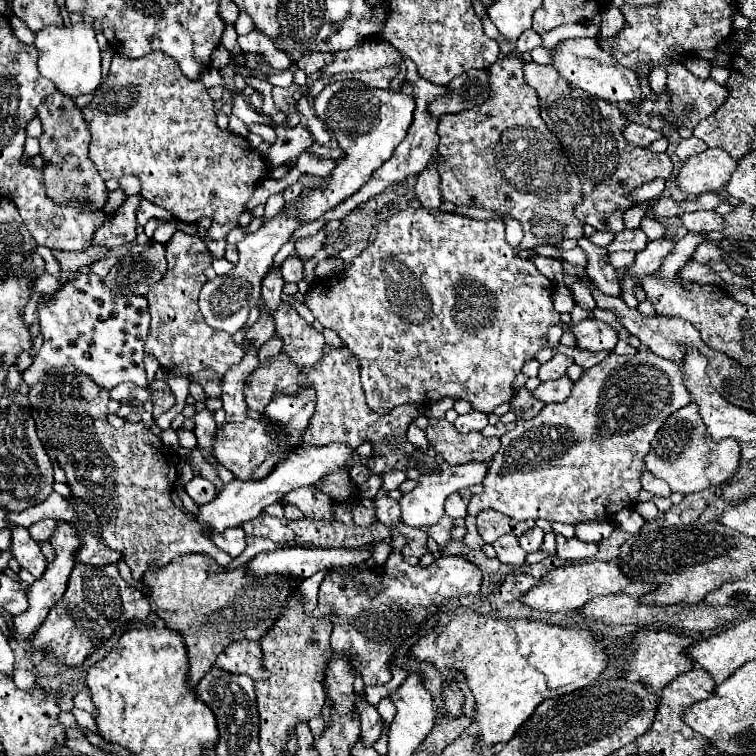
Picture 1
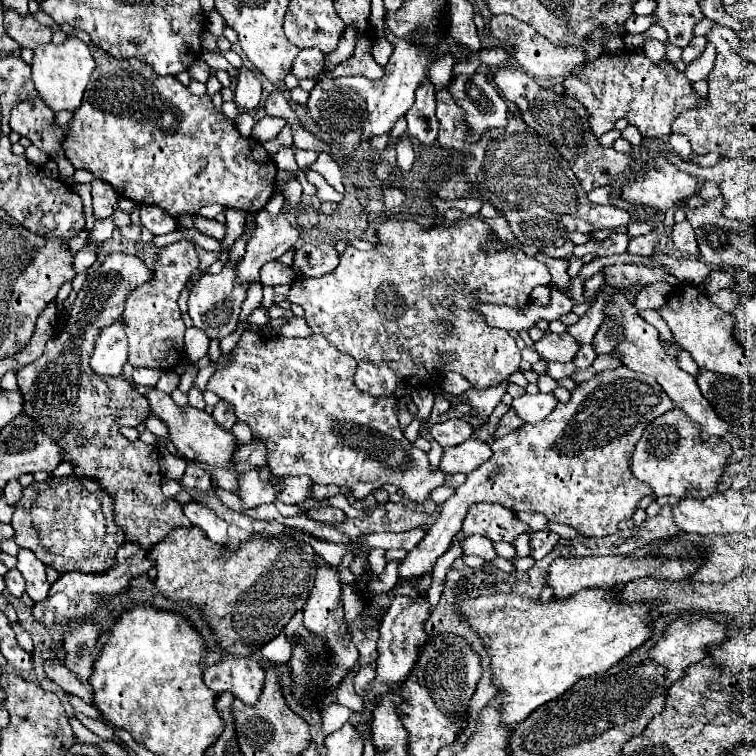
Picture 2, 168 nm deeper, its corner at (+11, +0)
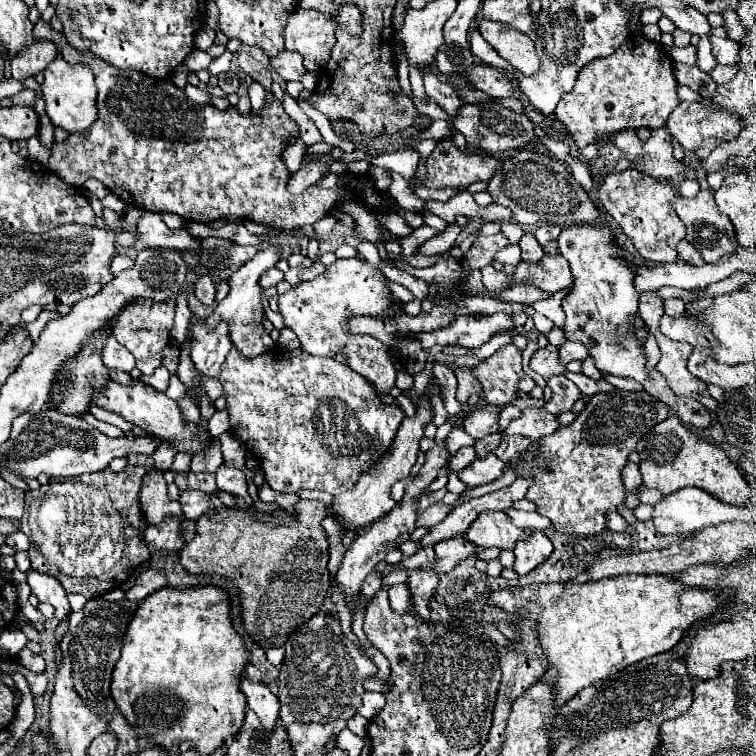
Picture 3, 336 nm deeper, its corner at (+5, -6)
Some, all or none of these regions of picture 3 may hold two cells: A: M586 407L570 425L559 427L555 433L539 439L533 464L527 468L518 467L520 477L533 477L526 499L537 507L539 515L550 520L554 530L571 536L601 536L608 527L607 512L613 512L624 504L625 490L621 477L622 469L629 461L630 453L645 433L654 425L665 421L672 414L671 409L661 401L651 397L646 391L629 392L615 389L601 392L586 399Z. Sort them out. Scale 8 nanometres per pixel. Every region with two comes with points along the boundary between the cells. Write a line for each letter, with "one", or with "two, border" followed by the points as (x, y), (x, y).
A: one

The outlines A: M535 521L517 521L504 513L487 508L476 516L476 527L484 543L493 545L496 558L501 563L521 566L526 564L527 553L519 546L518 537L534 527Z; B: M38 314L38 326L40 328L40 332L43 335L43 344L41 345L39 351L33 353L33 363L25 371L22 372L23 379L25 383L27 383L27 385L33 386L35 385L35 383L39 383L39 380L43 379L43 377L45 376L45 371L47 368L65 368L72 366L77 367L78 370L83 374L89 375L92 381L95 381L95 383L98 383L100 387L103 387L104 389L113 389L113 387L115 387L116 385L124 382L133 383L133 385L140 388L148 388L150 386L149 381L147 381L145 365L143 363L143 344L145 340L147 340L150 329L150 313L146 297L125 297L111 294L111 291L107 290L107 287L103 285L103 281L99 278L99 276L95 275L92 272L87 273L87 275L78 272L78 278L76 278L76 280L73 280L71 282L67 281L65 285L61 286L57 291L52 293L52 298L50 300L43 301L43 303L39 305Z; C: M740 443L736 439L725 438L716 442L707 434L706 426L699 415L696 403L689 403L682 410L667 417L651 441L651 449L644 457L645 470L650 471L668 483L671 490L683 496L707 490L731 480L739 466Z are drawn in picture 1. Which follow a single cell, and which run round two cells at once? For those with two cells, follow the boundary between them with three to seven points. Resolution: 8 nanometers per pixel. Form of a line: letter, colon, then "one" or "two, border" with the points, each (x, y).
A: two, border (517, 538), (513, 534), (507, 533), (498, 536), (491, 543)
B: one
C: one

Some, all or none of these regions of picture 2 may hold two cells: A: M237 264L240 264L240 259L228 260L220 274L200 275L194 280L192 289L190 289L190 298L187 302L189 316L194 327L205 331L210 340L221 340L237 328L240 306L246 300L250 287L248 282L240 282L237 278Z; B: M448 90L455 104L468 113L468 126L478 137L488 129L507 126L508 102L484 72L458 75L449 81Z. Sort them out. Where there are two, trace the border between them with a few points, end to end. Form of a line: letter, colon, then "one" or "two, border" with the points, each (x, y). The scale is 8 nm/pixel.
A: one
B: one

